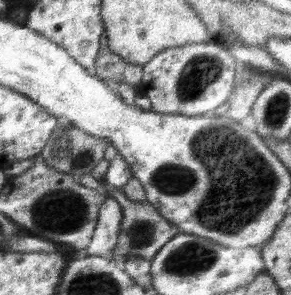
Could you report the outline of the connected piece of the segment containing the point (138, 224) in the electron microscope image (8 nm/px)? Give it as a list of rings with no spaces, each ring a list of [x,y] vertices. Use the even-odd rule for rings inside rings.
[[[108,190],[108,192],[110,192],[112,198],[116,198],[115,201],[123,210],[118,240],[112,255],[122,256],[125,260],[128,257],[131,259],[152,260],[164,244],[181,232],[177,224],[166,220],[156,210],[156,207],[153,207],[147,200],[138,202],[137,200],[130,200],[125,194],[116,192],[116,190]]]

